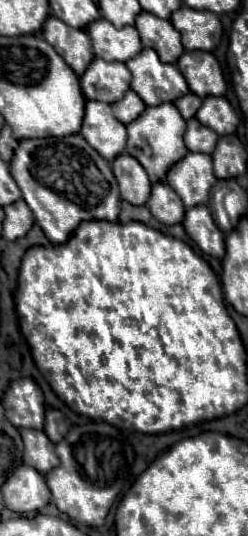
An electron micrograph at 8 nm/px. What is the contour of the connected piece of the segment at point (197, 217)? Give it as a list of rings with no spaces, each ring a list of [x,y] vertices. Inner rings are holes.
[[[195,206],[185,212],[183,220],[187,236],[209,256],[223,258],[225,256],[225,236],[217,228],[211,210],[207,206]]]

